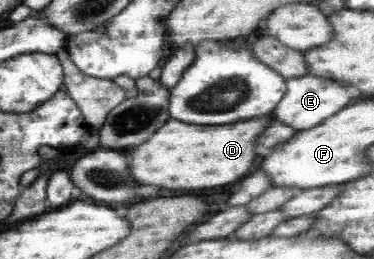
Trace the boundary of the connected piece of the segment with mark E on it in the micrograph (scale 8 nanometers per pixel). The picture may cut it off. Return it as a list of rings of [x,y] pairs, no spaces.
[[[305,75],[303,77],[291,78],[287,81],[286,95],[283,96],[279,109],[275,109],[275,117],[279,117],[281,123],[291,125],[293,129],[303,131],[311,129],[315,125],[330,119],[343,107],[349,105],[349,89],[343,87],[337,81],[329,81],[329,77],[317,77],[317,75]]]

